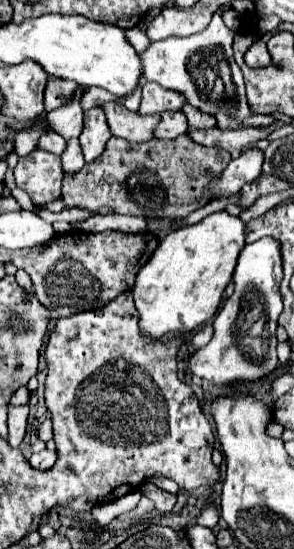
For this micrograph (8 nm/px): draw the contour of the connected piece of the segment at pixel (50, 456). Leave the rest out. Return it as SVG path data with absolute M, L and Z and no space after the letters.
M54 450L36 452L36 454L32 454L32 458L30 458L30 464L32 464L34 468L40 468L40 470L52 468L54 462L56 462L56 452L54 452Z

